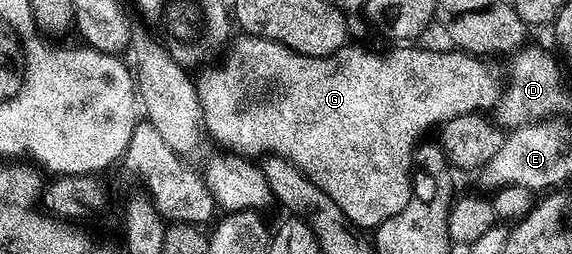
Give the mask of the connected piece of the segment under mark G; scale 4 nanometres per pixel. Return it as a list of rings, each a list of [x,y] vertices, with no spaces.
[[[240,36],[240,39],[236,43],[234,42],[227,47],[227,50],[229,50],[228,55],[224,58],[224,66],[208,66],[201,72],[200,78],[198,74],[195,79],[196,95],[200,98],[200,109],[206,115],[207,137],[209,134],[220,145],[217,147],[238,154],[242,158],[260,160],[265,156],[275,156],[284,158],[287,162],[292,162],[310,181],[318,184],[318,188],[322,188],[322,192],[326,192],[326,196],[330,196],[330,200],[334,200],[334,204],[338,204],[338,208],[342,208],[344,215],[357,228],[380,226],[390,216],[394,216],[398,212],[402,212],[402,208],[406,208],[406,204],[412,195],[412,176],[414,173],[412,156],[416,152],[418,143],[425,137],[423,134],[431,126],[433,128],[439,127],[441,124],[450,121],[454,116],[489,111],[492,107],[495,107],[500,94],[499,84],[497,86],[491,72],[480,63],[483,61],[479,57],[459,48],[419,50],[419,45],[404,44],[399,48],[392,48],[396,50],[388,50],[385,54],[379,54],[376,50],[363,50],[360,46],[345,44],[341,50],[335,50],[332,54],[310,56],[300,54],[289,48],[289,46],[283,46],[281,42],[266,40],[265,38]]]

